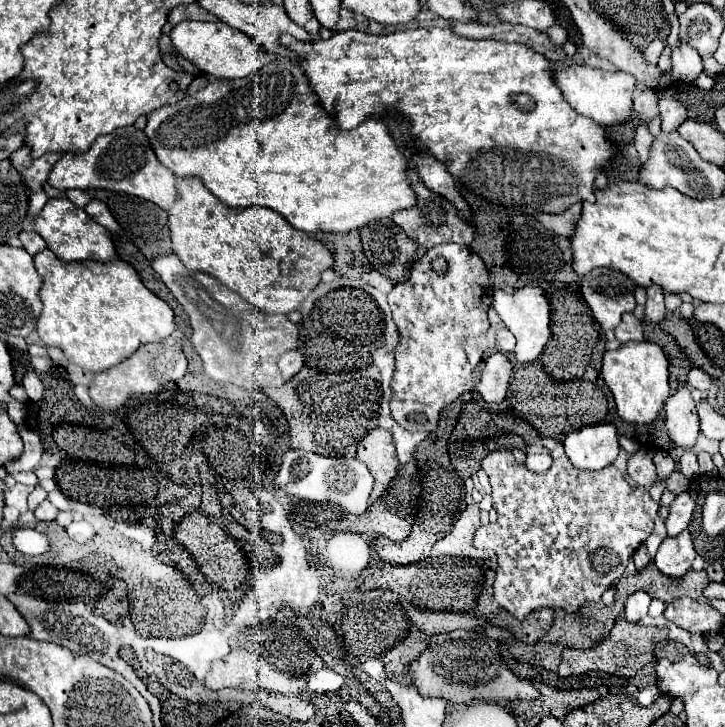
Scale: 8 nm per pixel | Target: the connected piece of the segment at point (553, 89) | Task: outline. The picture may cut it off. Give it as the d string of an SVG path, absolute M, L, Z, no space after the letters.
M428 27L428 29L414 29L414 31L396 31L390 35L368 35L360 31L342 31L334 33L328 41L312 41L312 43L302 43L290 35L282 35L282 43L290 45L304 61L300 61L306 77L310 79L310 85L314 93L320 97L320 103L326 111L330 111L332 117L336 117L338 123L346 125L346 129L358 127L358 123L364 121L364 117L380 117L382 107L384 109L398 109L410 123L412 123L412 135L414 143L420 151L432 153L438 157L448 171L462 179L466 187L474 187L474 193L480 197L486 197L494 203L500 203L504 207L512 209L522 209L522 213L536 215L536 213L564 213L570 205L580 203L580 201L594 201L594 179L600 169L608 167L616 155L612 141L608 139L608 133L602 125L590 121L588 117L576 113L568 101L564 99L560 87L556 85L554 71L550 61L542 55L530 49L524 43L506 43L506 41L494 41L494 39L466 39L456 35L452 29L440 29L440 27Z

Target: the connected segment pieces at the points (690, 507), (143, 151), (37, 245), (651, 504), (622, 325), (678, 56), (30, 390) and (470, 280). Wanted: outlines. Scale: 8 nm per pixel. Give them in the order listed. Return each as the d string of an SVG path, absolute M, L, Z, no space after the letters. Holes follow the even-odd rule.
M689 492L678 495L672 505L670 505L670 513L666 517L666 529L670 537L676 537L678 533L682 533L690 524L696 503Z
M128 125L102 135L94 141L86 153L66 153L50 171L48 183L56 189L108 189L118 193L128 193L156 203L162 209L170 209L176 201L176 177L166 169L154 149L148 145L148 137L142 129Z
M22 231L22 233L18 235L18 239L22 241L24 249L26 249L30 255L36 255L38 251L42 251L42 249L46 247L44 239L42 239L38 233L34 233L34 231Z
M496 449L482 459L482 469L490 477L492 507L498 519L496 523L480 527L474 543L490 549L497 558L494 597L520 621L540 607L560 607L566 613L574 613L584 601L600 601L600 595L618 583L632 553L654 529L658 503L646 487L630 485L614 465L600 471L582 471L564 455L556 459L546 473L534 473L526 465L516 463L508 449Z
M624 313L622 321L618 323L618 327L614 329L616 339L620 343L628 343L628 341L642 341L642 323L632 315L632 313Z
M678 41L678 45L672 49L672 77L694 81L702 73L702 59L698 51L684 41Z
M34 371L26 373L26 377L24 377L22 385L24 385L24 389L26 389L28 399L30 399L30 401L34 401L34 403L38 403L38 401L40 401L40 393L42 393L42 383L40 383L38 375L36 375Z
M446 243L428 249L428 253L412 265L410 279L396 283L390 291L388 305L402 335L396 347L390 411L402 429L434 431L440 411L462 393L474 389L472 365L468 365L464 353L464 339L484 333L490 327L486 311L492 301L492 289L486 279L488 271L476 253L462 245ZM434 257L444 257L444 273L432 269Z

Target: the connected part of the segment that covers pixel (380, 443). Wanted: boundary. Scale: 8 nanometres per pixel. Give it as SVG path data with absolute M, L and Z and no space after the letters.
M376 427L372 433L366 435L366 439L356 449L356 453L362 461L370 465L370 471L372 471L372 465L376 467L374 469L376 489L390 483L390 479L396 475L396 467L398 467L396 445L388 429Z

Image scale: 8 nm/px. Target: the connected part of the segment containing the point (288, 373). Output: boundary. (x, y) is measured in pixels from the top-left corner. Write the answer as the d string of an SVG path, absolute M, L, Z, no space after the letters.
M290 349L290 351L282 353L280 359L278 359L278 367L280 367L284 379L294 377L294 373L298 373L302 369L302 355L300 355L300 351L298 349Z

